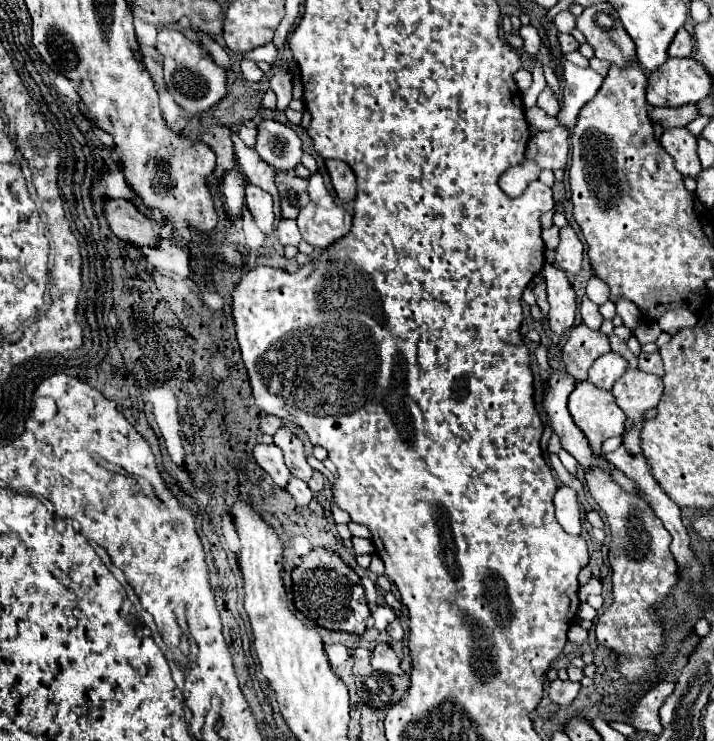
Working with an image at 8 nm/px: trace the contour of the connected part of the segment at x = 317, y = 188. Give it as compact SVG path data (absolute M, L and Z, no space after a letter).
M319 172L309 178L309 196L311 202L299 212L297 226L305 242L325 250L351 230L353 216L337 206Z

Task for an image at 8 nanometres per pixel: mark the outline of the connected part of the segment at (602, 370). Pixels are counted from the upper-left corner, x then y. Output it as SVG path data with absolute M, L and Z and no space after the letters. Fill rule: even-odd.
M615 352L605 354L603 358L597 358L595 364L589 370L589 378L587 382L591 382L597 388L611 388L613 382L619 378L619 374L623 374L623 370L627 368L627 360Z

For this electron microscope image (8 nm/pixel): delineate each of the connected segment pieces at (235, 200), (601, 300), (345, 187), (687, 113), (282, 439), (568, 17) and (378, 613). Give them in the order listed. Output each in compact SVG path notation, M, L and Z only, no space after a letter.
M233 168L223 178L223 196L225 210L229 216L243 216L245 210L245 186L249 184L241 168Z
M591 276L591 280L589 280L589 284L587 284L587 296L595 302L595 304L605 304L607 300L609 300L609 286L603 282L603 280L599 280L597 276Z
M327 160L327 170L337 196L347 202L353 200L357 194L357 182L353 170L343 160Z
M693 104L679 108L649 108L651 122L659 122L663 128L683 128L697 118L697 108Z
M279 428L279 430L273 434L273 442L283 450L285 464L287 464L289 472L291 472L295 478L309 480L311 474L313 474L313 468L309 466L309 462L307 462L307 458L305 458L303 442L301 442L293 432L289 432L287 428Z
M569 10L559 12L559 14L555 16L555 26L557 26L559 32L571 32L571 30L575 28L575 16L573 16Z
M377 606L375 610L373 610L373 626L377 628L377 630L385 630L397 616L395 616L395 612L389 608L389 606Z

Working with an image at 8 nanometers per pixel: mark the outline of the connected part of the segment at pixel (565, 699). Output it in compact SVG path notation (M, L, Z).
M555 680L555 682L549 684L547 694L549 694L549 698L551 698L553 704L565 706L565 704L571 704L571 702L575 700L579 688L581 688L579 682L571 682L571 680L565 680L565 682L563 682L563 680Z

